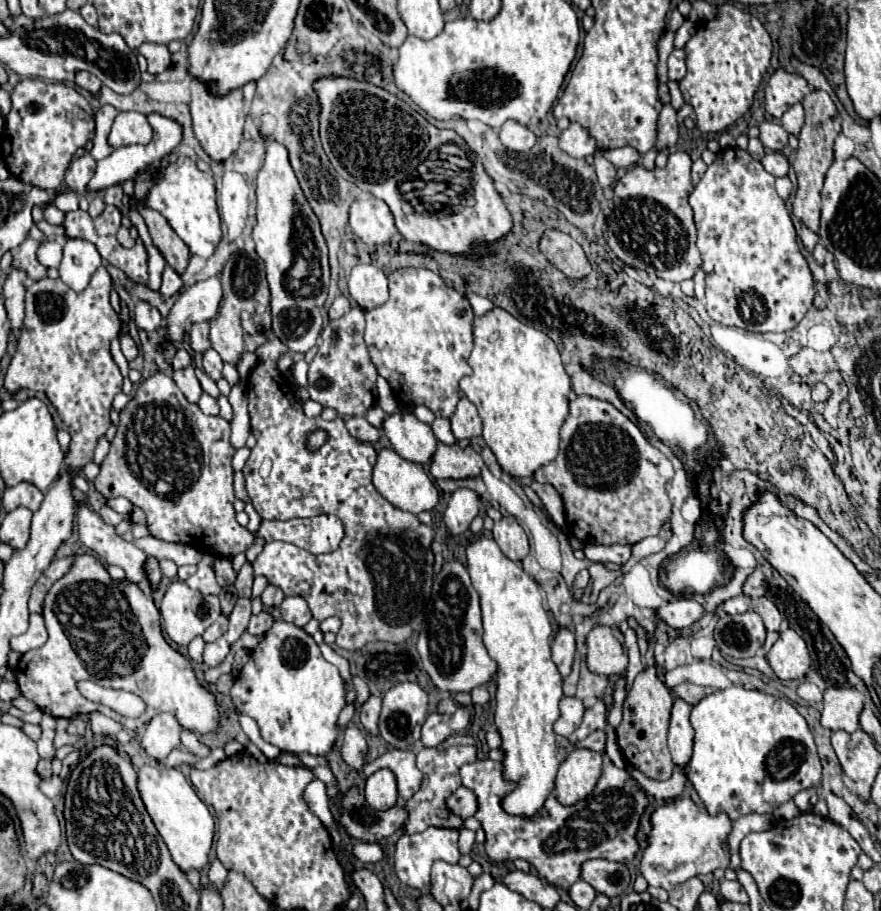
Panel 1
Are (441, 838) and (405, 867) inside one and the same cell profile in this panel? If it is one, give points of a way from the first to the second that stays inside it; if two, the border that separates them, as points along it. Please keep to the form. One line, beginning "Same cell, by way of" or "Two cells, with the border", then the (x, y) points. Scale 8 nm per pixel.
Same cell, by way of (420, 852)

